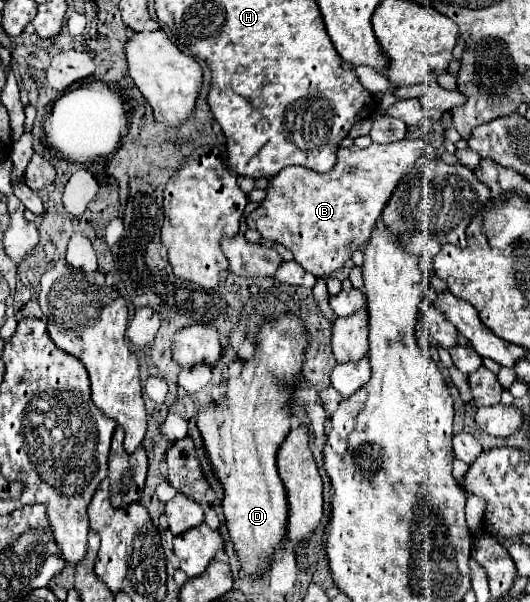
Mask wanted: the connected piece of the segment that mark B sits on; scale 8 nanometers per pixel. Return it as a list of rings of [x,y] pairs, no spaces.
[[[404,138],[390,144],[374,142],[364,150],[356,146],[340,148],[336,166],[324,174],[302,166],[286,166],[272,178],[260,208],[246,218],[248,228],[258,228],[266,240],[284,244],[306,272],[330,276],[350,260],[354,250],[368,242],[398,180],[402,180],[422,156],[440,160],[438,152],[426,140]]]

